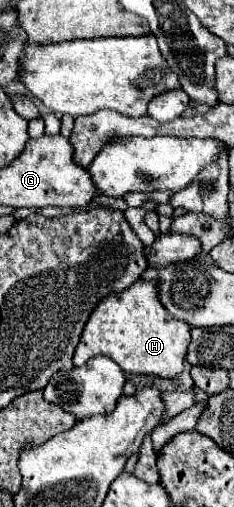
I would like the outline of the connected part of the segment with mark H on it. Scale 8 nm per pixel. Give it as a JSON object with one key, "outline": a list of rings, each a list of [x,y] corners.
{"outline":[[[141,278],[141,282],[133,284],[129,290],[111,294],[105,302],[101,302],[101,306],[97,306],[97,310],[93,310],[75,350],[73,364],[83,366],[87,360],[103,354],[115,360],[127,374],[175,378],[183,372],[189,342],[189,326],[173,318],[165,306],[157,302],[157,288],[153,286],[153,280]]]}

